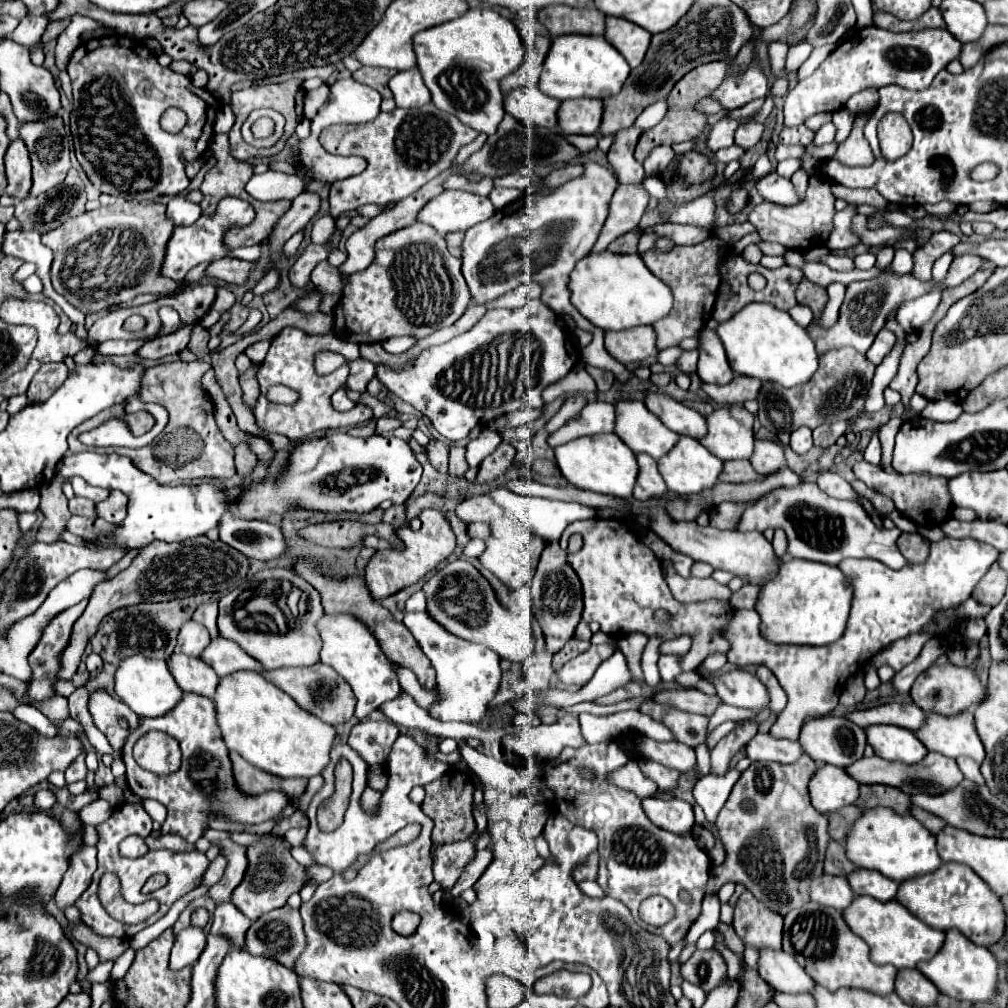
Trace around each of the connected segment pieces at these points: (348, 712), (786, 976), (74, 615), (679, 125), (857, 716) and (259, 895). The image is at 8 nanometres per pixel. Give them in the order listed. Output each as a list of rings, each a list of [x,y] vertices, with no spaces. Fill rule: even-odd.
[[[316,662],[314,666],[306,666],[306,668],[268,670],[268,672],[262,672],[262,676],[274,686],[278,686],[280,690],[284,690],[290,698],[294,698],[294,702],[300,708],[312,712],[314,716],[318,716],[328,724],[342,724],[350,720],[354,714],[356,696],[352,694],[352,688],[348,686],[348,682],[344,682],[344,678],[336,674],[336,670],[324,666],[324,662]]]
[[[760,950],[758,974],[778,992],[810,992],[814,980],[804,972],[804,968],[782,950]]]
[[[88,600],[78,602],[76,606],[70,606],[68,610],[60,612],[52,622],[44,628],[44,634],[38,642],[38,646],[28,656],[30,668],[32,668],[32,682],[28,686],[28,696],[32,700],[48,700],[54,692],[54,682],[58,680],[56,674],[60,670],[60,652],[68,646],[72,626],[82,616]]]
[[[710,62],[710,64],[704,64],[704,66],[698,66],[694,70],[690,70],[684,78],[680,78],[676,82],[676,86],[672,88],[672,92],[668,94],[668,112],[664,116],[664,120],[660,124],[656,124],[654,128],[642,132],[640,140],[638,140],[638,146],[636,146],[636,152],[634,152],[634,158],[642,164],[646,160],[646,156],[656,148],[656,146],[672,146],[672,144],[678,144],[678,142],[686,142],[686,140],[692,140],[696,136],[702,134],[704,126],[706,126],[706,120],[708,116],[698,112],[696,110],[696,104],[698,100],[702,100],[704,96],[712,94],[712,90],[716,90],[716,86],[720,86],[720,82],[724,80],[724,62]]]
[[[896,702],[868,708],[868,710],[854,710],[846,714],[846,718],[856,722],[860,728],[868,728],[872,724],[894,724],[894,726],[908,728],[912,732],[922,726],[924,716],[926,714],[916,704],[896,704]]]
[[[264,834],[256,844],[248,846],[248,870],[244,872],[244,882],[232,892],[232,904],[250,920],[258,920],[262,914],[284,906],[290,894],[300,892],[306,868],[292,858],[290,850],[292,846],[276,834]]]

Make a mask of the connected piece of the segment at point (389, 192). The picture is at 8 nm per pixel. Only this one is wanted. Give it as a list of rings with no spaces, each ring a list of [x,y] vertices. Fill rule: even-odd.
[[[432,102],[416,110],[394,108],[392,112],[380,112],[366,124],[338,124],[326,128],[320,134],[320,142],[330,154],[362,156],[368,162],[368,168],[362,174],[330,186],[330,216],[338,220],[344,212],[352,212],[364,204],[388,204],[410,196],[448,170],[458,150],[476,136],[476,130],[462,126],[454,114],[446,114]]]

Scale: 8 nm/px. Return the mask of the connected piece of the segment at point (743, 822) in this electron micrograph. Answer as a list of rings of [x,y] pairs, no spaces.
[[[802,754],[792,764],[778,764],[778,762],[752,762],[748,770],[742,772],[738,782],[734,784],[728,802],[718,814],[716,826],[720,830],[720,840],[726,850],[726,860],[712,868],[712,874],[704,886],[704,896],[716,894],[720,886],[726,882],[740,882],[748,886],[748,890],[760,898],[770,910],[778,914],[786,914],[792,908],[800,908],[808,898],[808,888],[816,876],[820,876],[822,864],[824,864],[824,852],[826,844],[830,840],[828,836],[828,816],[820,814],[812,804],[808,796],[808,782],[816,770],[816,762]]]

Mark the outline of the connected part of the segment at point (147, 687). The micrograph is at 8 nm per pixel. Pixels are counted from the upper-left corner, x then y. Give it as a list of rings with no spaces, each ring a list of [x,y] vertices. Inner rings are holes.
[[[142,654],[128,656],[120,662],[120,666],[114,674],[114,692],[138,716],[148,716],[148,718],[166,714],[182,698],[182,690],[176,686],[166,662],[156,660],[156,658],[144,658]]]

